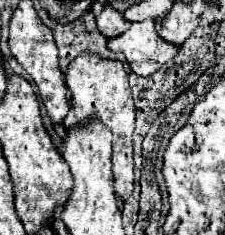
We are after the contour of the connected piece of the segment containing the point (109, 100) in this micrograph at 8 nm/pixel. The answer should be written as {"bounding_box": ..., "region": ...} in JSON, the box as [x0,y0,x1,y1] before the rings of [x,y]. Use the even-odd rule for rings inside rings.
{"bounding_box":[66,52,134,200],"region":[[[84,52],[70,60],[66,70],[66,86],[72,94],[72,106],[76,110],[76,120],[82,124],[86,118],[96,114],[102,124],[106,124],[114,134],[114,188],[116,194],[126,200],[134,188],[134,162],[132,162],[132,132],[134,132],[134,104],[128,84],[128,74],[120,60],[106,60]]]}

